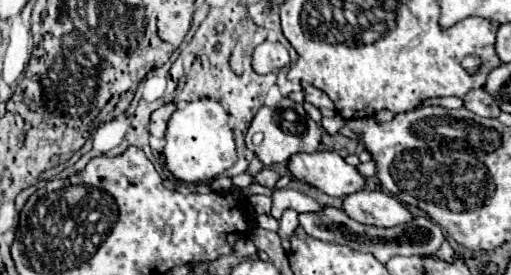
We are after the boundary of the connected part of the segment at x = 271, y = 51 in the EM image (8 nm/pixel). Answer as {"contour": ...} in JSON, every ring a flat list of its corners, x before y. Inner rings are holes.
{"contour":[[264,42,254,50,254,60,252,60,252,68,258,74,270,74,270,72,278,72,280,68,290,64,290,56,288,50,280,44,280,42]]}

